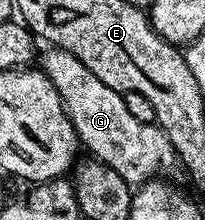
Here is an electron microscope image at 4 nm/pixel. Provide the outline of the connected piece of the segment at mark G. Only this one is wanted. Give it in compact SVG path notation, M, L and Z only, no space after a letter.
M45 47L38 64L50 78L54 90L64 99L64 110L76 131L77 141L89 148L91 155L101 164L110 166L130 186L139 186L153 179L160 167L168 168L174 164L172 143L168 135L156 124L138 122L126 110L126 102L121 93L115 92L102 78L94 78L74 54L61 48Z

